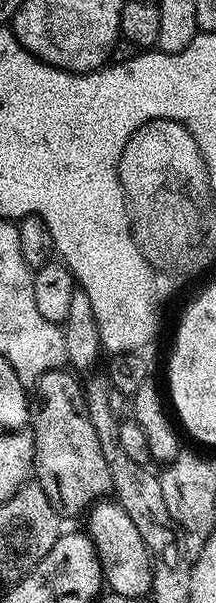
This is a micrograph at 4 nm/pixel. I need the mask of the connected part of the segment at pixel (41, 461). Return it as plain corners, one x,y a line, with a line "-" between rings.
58,369
55,371
48,371
43,373
37,380
35,380
35,388
37,387
37,403
35,399
35,410
31,415
31,426
33,428
33,470
32,474
35,476
36,486
41,488
41,491
49,498
49,505
58,516
64,515
81,515
84,516
98,501
104,500
106,496
113,490
113,483
111,473
108,472
106,461
103,459
103,451
100,449
99,438
95,433
95,428
91,425
89,420
89,412
85,399
81,396
81,383
72,375
74,372
69,369

